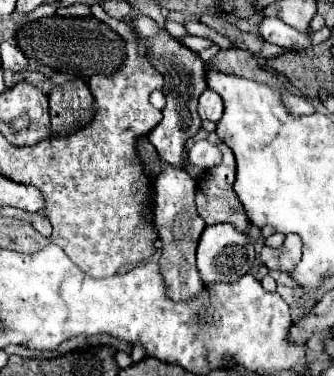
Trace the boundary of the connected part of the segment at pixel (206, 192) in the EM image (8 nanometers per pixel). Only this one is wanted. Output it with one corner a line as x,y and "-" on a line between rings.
219,143
219,149
223,153
221,165
209,169
205,173
205,179
199,181
197,211
207,225
231,223
241,233
247,233
249,219
245,215
241,201
235,197
235,191
233,191
235,157
225,143

